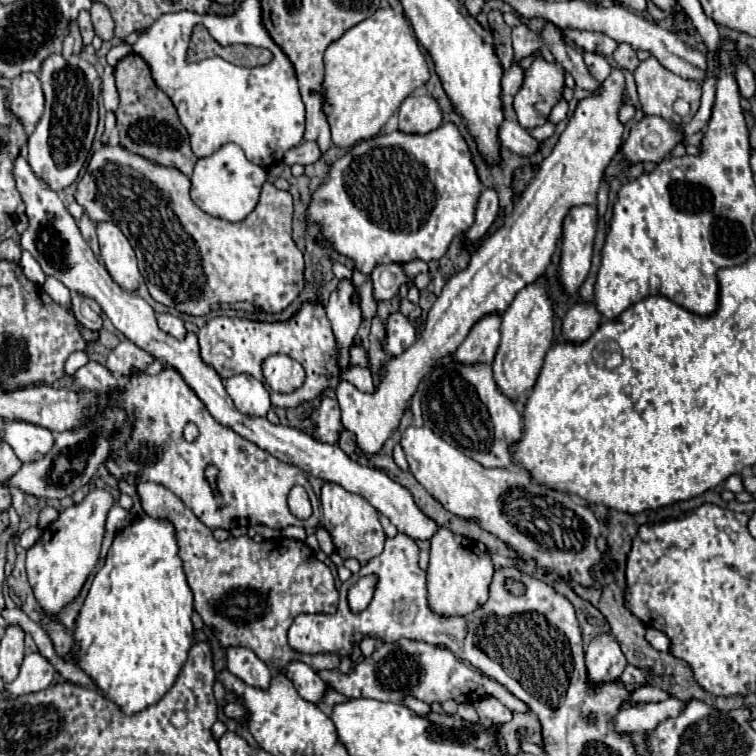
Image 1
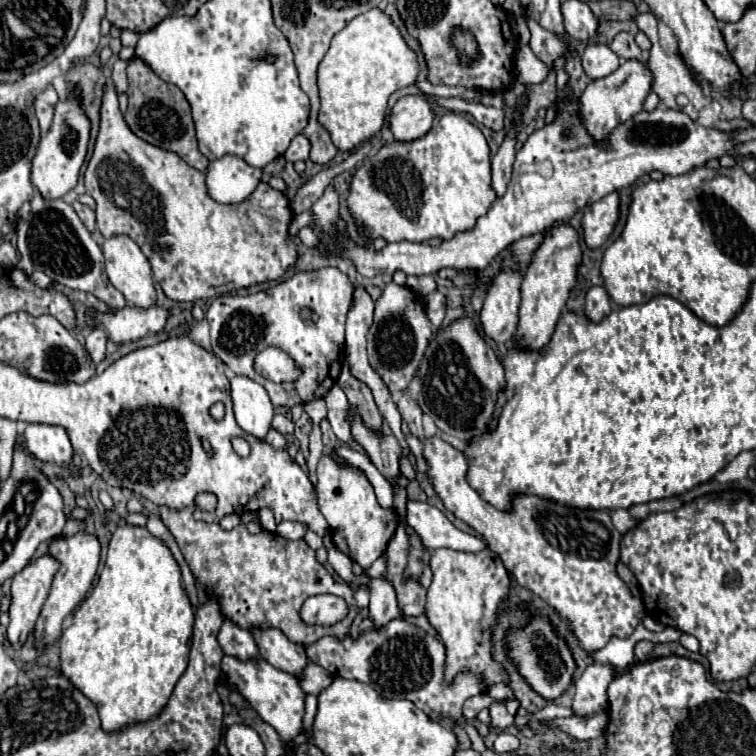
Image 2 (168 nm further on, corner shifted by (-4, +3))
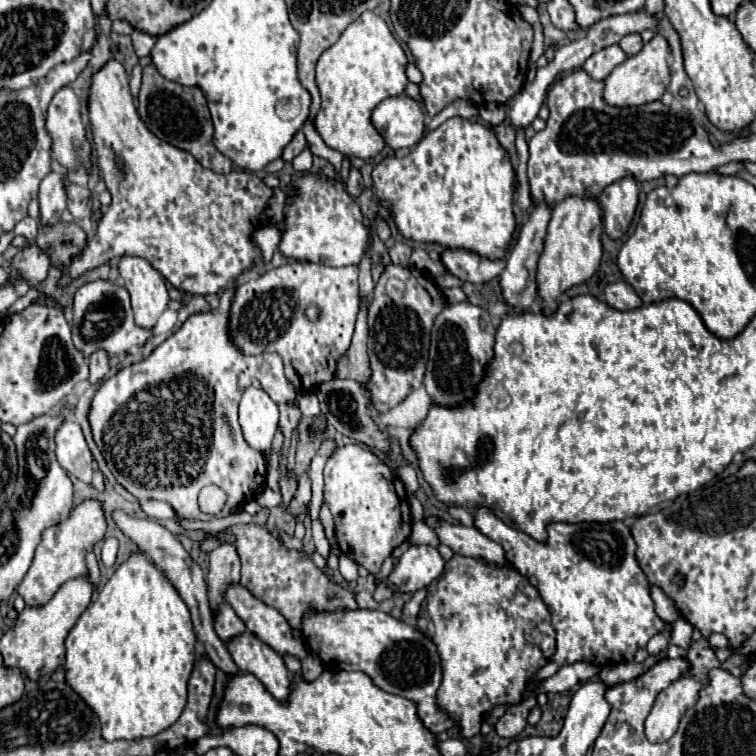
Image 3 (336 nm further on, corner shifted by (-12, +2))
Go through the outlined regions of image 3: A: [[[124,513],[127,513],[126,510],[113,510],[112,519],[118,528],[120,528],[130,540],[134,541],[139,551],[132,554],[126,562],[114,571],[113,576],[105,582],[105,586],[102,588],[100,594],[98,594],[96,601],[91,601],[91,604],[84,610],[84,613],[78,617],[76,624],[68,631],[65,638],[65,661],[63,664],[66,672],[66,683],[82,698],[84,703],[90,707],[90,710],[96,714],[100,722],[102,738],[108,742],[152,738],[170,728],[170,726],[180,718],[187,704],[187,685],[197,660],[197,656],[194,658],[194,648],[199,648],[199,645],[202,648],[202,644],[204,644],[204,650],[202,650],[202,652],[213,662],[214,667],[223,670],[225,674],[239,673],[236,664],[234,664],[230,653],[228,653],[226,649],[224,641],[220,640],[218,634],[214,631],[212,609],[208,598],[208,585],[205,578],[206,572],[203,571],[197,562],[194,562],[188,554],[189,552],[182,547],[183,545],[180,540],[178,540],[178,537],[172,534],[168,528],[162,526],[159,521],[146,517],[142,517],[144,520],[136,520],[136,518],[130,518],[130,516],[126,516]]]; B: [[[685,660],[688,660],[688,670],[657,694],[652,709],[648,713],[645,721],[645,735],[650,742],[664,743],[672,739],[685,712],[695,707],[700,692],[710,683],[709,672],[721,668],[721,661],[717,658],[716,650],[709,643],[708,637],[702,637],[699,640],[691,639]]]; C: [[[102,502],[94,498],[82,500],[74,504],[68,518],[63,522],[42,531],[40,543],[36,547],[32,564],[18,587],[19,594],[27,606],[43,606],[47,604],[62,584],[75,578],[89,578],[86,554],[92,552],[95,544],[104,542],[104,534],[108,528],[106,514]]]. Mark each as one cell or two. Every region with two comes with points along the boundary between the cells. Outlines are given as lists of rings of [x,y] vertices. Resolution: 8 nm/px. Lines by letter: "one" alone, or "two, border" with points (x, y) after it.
A: two, border (139, 551), (164, 575), (176, 590), (190, 614), (193, 632), (199, 644)
B: one
C: one

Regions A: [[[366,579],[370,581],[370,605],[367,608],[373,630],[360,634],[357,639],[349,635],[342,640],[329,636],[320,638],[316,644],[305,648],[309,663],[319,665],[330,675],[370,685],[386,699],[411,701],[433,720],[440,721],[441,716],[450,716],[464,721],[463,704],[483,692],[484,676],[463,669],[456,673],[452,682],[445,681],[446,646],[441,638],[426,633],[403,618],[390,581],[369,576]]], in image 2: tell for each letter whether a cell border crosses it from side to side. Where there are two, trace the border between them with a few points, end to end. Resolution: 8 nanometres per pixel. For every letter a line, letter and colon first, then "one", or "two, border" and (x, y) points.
A: two, border (402, 618), (390, 620), (381, 628), (373, 630)

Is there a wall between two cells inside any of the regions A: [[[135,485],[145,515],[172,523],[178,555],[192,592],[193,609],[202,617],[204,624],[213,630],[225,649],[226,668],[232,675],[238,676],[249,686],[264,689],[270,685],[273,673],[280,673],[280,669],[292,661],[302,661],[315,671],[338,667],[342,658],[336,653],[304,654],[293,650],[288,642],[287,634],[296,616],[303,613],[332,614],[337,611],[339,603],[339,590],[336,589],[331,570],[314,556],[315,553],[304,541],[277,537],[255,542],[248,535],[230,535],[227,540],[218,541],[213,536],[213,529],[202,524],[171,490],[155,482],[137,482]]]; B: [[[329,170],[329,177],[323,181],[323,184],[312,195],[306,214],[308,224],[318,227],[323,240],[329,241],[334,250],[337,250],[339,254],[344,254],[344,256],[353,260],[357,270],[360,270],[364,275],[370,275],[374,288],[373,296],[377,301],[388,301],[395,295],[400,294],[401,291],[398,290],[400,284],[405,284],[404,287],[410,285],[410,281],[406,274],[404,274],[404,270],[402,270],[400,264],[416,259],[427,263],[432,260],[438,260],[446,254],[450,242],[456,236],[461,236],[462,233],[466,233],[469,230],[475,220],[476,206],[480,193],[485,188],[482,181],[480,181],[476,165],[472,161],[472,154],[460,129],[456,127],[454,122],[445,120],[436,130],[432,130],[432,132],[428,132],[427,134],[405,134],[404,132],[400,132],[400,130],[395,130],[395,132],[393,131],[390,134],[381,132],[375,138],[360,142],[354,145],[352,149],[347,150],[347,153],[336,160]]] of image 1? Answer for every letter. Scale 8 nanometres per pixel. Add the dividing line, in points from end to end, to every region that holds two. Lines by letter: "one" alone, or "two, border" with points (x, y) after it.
A: two, border (225, 649), (228, 646), (249, 647), (273, 672)
B: two, border (399, 264), (380, 262), (371, 270), (370, 274)

